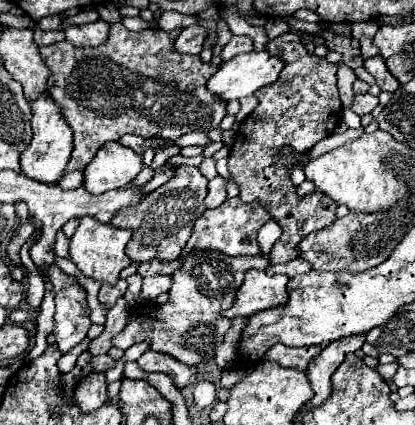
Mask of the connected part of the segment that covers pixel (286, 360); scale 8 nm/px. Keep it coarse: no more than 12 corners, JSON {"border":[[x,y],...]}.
{"border":[[275,344],[263,360],[307,370],[321,346]]}

